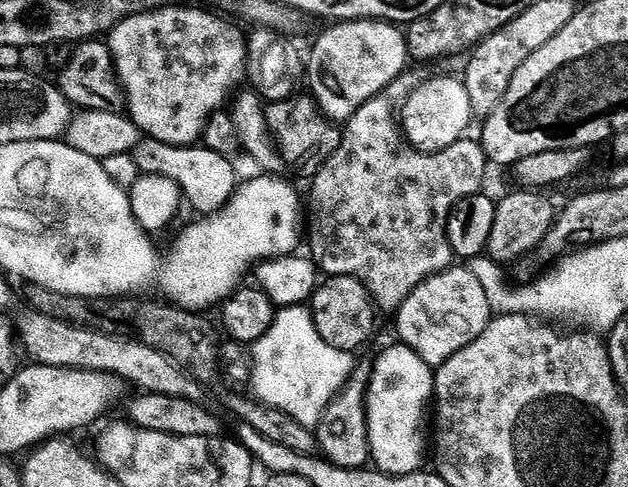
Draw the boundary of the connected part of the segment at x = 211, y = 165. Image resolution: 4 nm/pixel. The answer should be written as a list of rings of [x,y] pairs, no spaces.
[[[143,135],[131,156],[138,172],[161,174],[171,178],[180,186],[186,202],[190,202],[201,215],[216,213],[225,206],[239,184],[239,176],[235,173],[233,161],[204,145],[169,145],[154,137]]]

